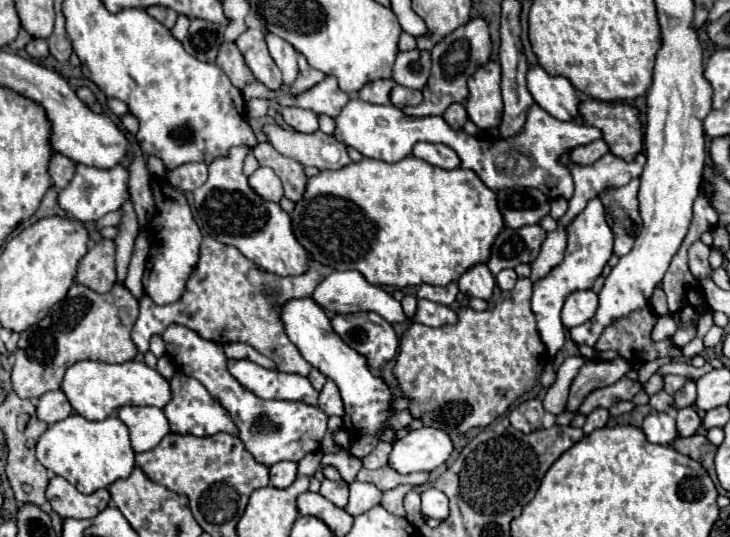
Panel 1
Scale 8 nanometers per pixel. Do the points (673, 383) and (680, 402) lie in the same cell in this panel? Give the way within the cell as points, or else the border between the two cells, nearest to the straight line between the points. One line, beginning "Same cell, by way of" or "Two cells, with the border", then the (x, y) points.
Two cells, with the border (673, 396), (676, 392), (681, 390), (686, 385), (686, 383), (688, 383), (689, 381), (695, 381)

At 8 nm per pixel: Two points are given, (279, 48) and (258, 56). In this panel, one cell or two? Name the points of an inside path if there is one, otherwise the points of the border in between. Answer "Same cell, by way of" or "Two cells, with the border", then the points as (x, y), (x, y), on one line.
Two cells, with the border (266, 32), (265, 39), (269, 53), (277, 67), (282, 71), (284, 86)

